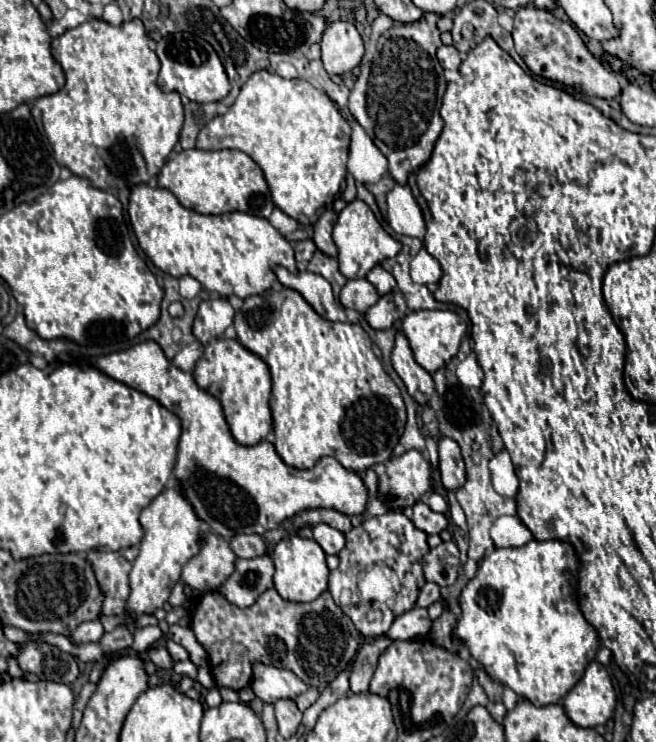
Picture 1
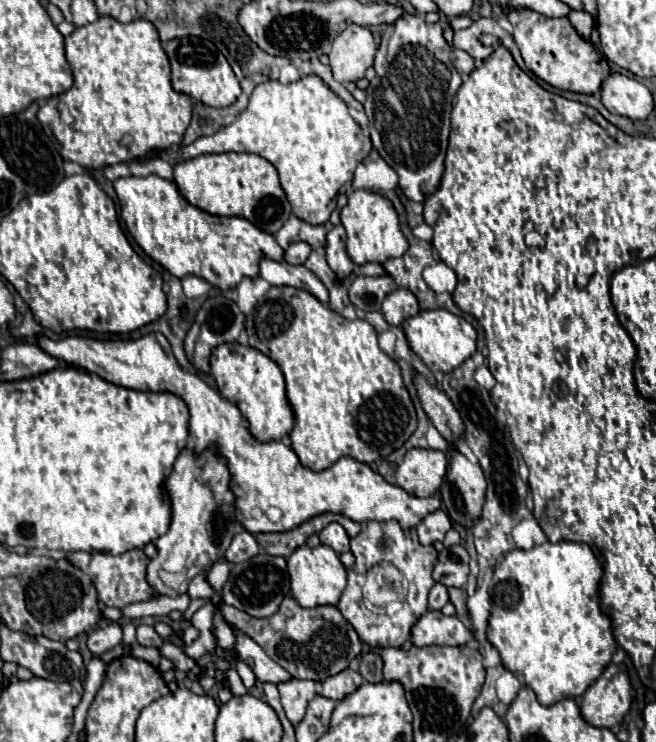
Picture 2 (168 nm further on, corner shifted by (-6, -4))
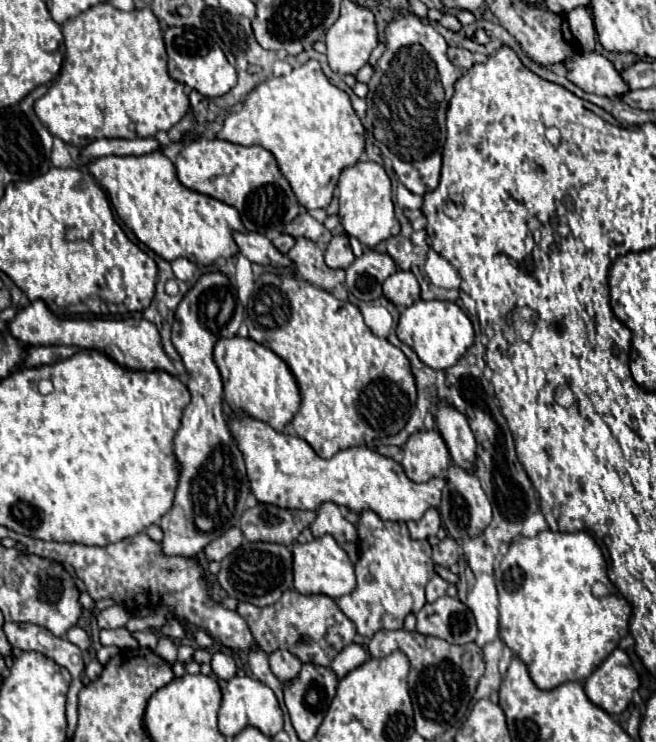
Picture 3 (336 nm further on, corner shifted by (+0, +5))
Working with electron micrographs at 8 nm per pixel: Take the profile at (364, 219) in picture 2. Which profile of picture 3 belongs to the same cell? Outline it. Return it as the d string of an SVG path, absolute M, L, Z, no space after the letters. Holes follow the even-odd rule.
M359 161L353 167L341 171L339 177L339 221L347 235L357 237L365 247L375 249L381 241L395 237L401 225L393 211L391 181L381 165L373 161Z

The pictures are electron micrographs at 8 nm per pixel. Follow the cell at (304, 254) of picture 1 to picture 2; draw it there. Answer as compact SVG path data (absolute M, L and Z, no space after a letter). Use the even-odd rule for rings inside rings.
M291 242L285 250L285 262L289 264L305 264L307 256L311 254L311 246L303 242Z

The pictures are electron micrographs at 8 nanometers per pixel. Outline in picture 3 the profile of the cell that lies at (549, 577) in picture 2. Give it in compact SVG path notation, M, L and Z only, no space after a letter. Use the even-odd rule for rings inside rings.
M545 529L535 537L519 537L503 555L493 577L499 593L499 635L503 643L527 665L529 675L539 689L549 691L567 681L587 679L601 665L601 661L607 659L607 655L617 647L617 643L629 633L627 621L631 615L631 607L609 581L605 557L595 539L585 531L553 533ZM595 583L603 583L609 589L609 595L593 595L591 589Z

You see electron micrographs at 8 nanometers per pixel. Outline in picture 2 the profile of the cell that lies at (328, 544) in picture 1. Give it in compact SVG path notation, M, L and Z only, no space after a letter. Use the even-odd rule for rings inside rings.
M331 522L327 528L323 528L319 532L319 538L321 538L321 544L331 546L337 554L349 552L349 536L343 530L343 526L337 524L337 522Z

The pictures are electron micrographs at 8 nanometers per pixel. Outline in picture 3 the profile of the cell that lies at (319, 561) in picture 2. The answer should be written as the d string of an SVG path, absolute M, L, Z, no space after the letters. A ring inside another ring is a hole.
M331 535L313 539L311 543L295 543L291 553L293 553L293 587L301 595L321 593L321 595L337 599L355 589L353 565L347 553L337 545L337 541Z

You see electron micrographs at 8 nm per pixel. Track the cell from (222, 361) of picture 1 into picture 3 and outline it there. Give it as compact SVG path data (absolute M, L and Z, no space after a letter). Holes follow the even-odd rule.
M239 335L231 339L219 339L213 349L213 359L223 379L225 401L229 403L233 413L245 413L271 425L275 431L283 431L283 427L293 419L301 403L295 377L291 375L287 363L279 359L271 349Z

